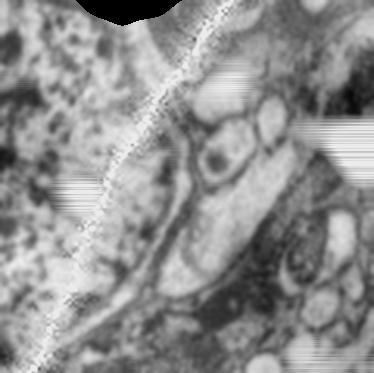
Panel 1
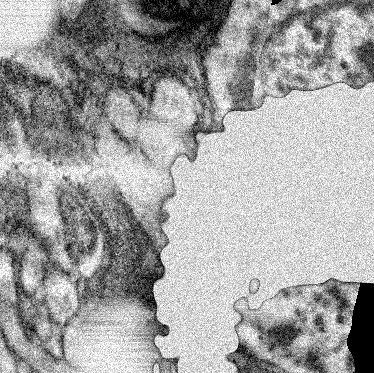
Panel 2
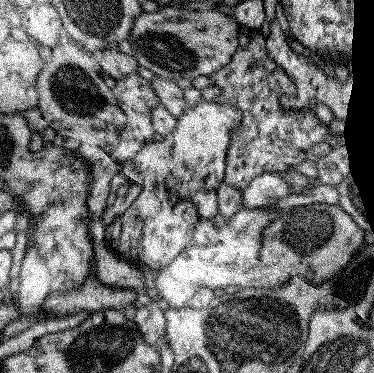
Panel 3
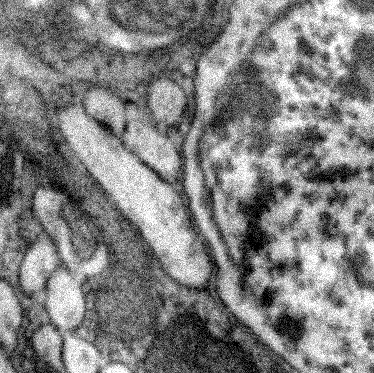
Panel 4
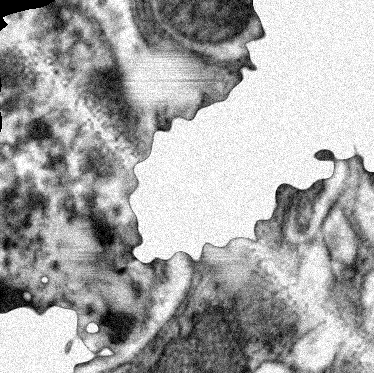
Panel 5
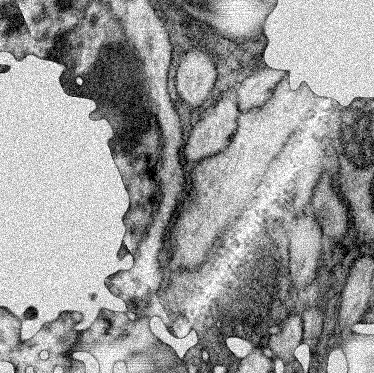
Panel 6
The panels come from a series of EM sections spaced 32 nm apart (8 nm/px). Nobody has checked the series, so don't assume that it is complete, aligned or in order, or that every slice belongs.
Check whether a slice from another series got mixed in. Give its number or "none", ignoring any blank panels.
3

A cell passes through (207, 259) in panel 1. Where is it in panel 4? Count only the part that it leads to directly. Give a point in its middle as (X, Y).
(158, 211)

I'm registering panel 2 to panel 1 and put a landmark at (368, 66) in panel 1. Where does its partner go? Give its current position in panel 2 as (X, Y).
(20, 72)

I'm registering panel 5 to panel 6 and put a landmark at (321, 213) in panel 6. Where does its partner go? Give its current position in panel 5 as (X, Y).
(329, 236)

